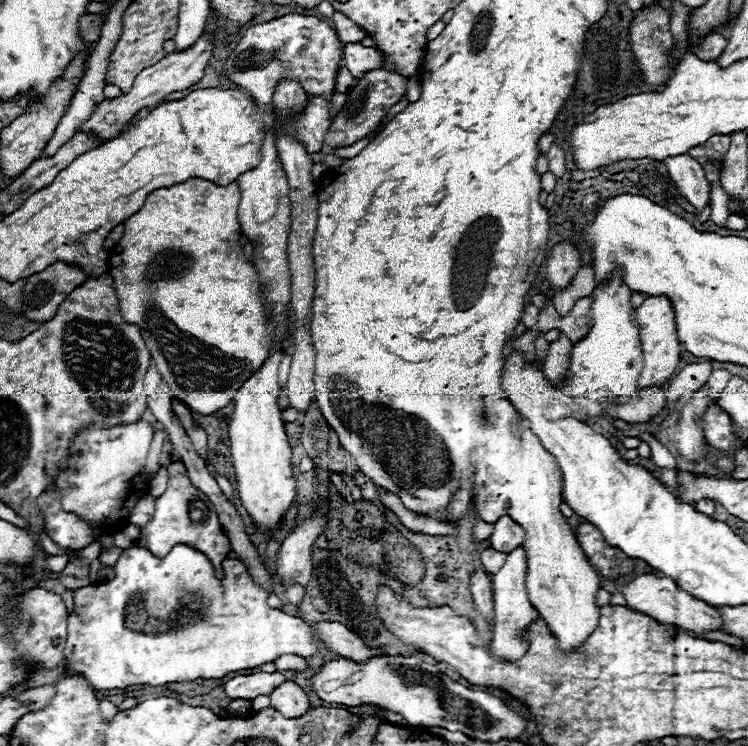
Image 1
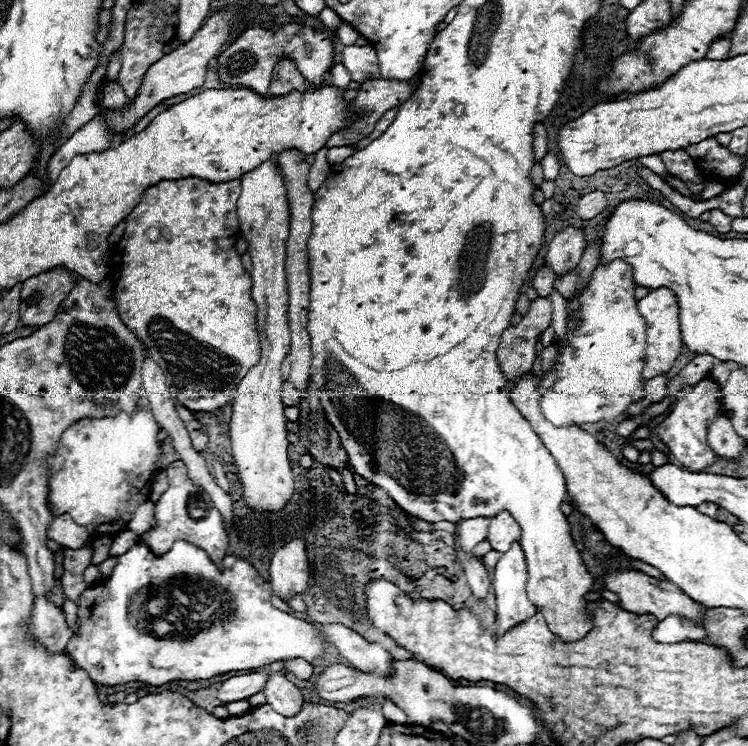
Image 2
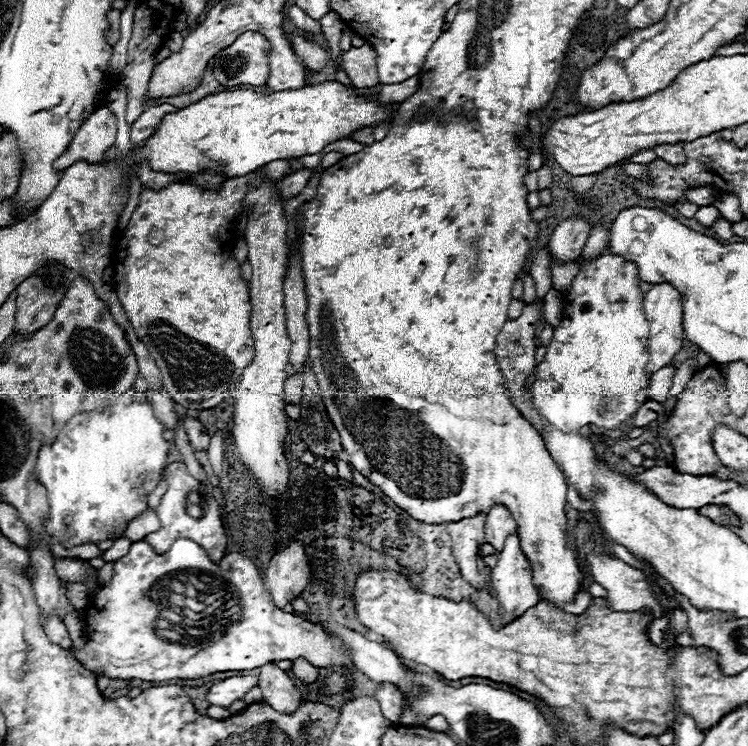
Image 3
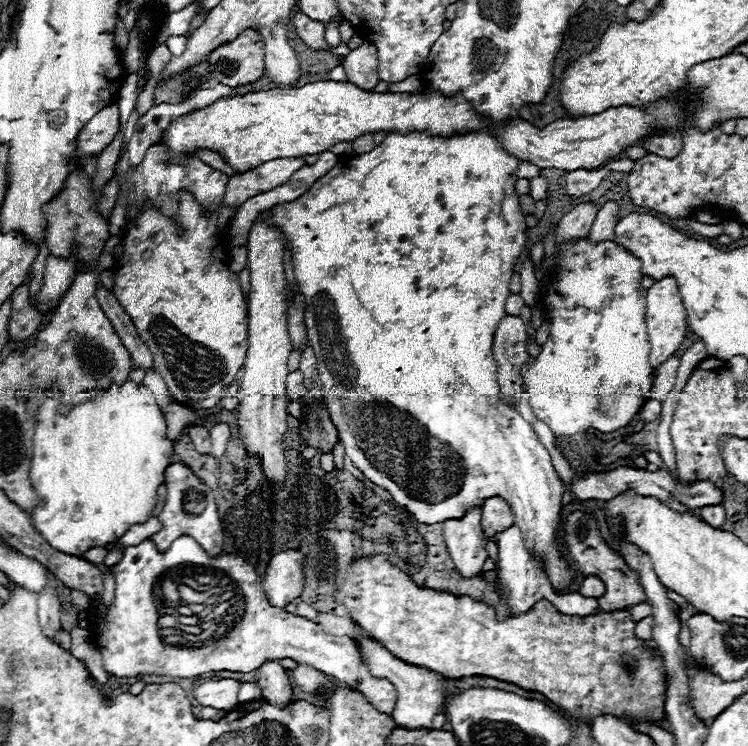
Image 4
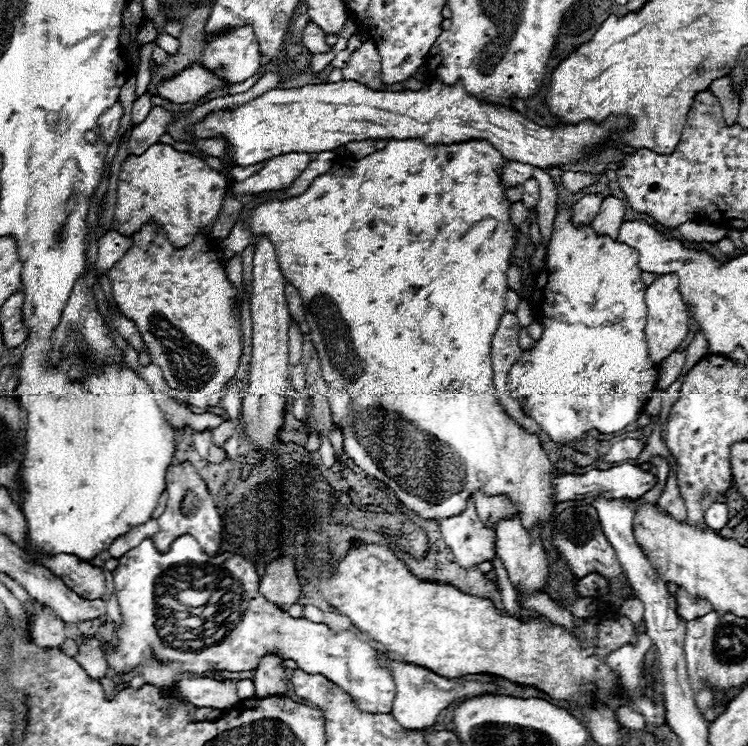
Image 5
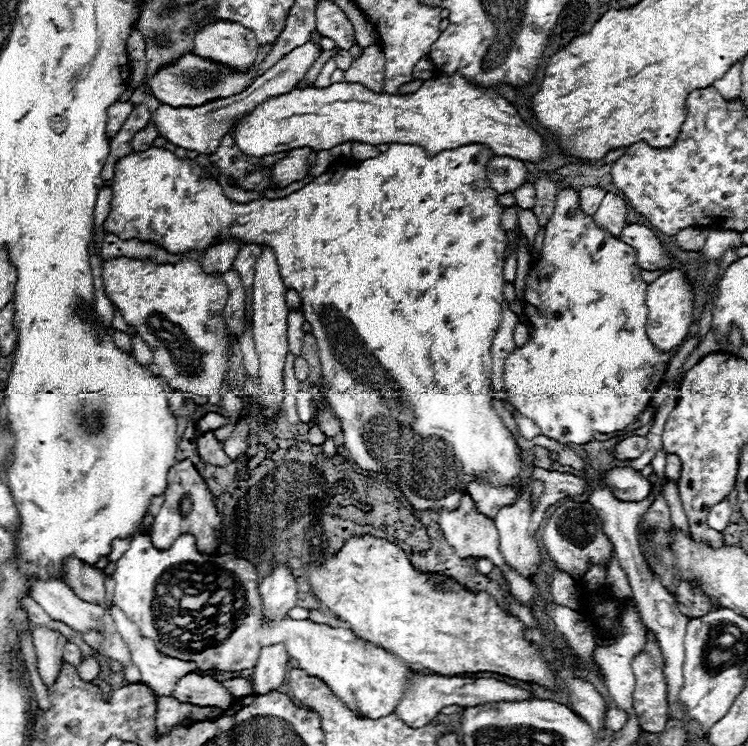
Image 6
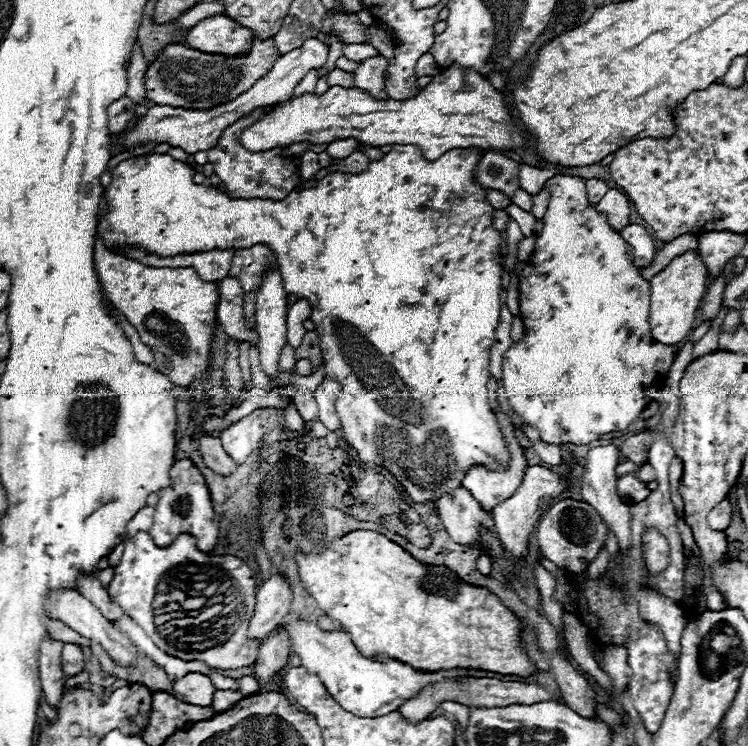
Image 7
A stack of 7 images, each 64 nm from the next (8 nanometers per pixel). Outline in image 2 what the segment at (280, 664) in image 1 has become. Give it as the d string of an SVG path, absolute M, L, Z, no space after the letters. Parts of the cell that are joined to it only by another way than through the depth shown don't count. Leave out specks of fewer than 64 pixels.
M304 658L286 660L286 670L292 672L294 676L312 676L314 674L314 666Z

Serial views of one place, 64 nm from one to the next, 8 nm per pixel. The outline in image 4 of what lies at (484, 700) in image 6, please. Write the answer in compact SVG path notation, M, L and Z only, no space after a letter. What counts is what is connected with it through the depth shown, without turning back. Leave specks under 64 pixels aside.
M360 640L360 646L362 646L364 654L366 654L370 672L376 674L378 678L388 678L388 680L396 686L398 700L396 700L396 708L394 708L394 712L392 712L392 718L396 720L396 724L398 724L400 728L406 728L406 730L430 728L434 716L440 714L440 710L442 710L446 698L452 694L452 692L448 690L448 680L436 676L434 672L430 672L430 670L426 670L426 668L420 668L420 666L402 662L400 658L392 656L392 654L390 654L382 644L378 644L378 642Z

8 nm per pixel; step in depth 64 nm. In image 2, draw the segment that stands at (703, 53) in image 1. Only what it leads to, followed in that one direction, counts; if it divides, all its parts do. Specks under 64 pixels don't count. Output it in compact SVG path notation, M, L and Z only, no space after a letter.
M720 38L720 40L716 40L716 42L710 46L706 58L710 58L710 60L722 60L722 58L726 58L728 54L730 54L730 40Z

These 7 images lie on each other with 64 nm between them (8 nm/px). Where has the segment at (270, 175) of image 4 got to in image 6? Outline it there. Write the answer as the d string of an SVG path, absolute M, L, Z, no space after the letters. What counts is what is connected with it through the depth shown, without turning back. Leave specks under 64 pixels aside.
M296 148L290 152L288 158L278 160L274 164L272 170L272 178L280 184L280 186L288 186L296 180L302 180L308 174L308 154L312 150L310 148Z

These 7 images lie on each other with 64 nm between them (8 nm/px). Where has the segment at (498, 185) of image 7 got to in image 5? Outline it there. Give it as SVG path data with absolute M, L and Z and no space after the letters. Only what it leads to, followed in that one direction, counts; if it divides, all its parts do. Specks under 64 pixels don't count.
M508 162L502 170L500 170L500 180L506 188L518 186L522 182L526 182L532 176L532 166L530 164L520 164L520 162Z

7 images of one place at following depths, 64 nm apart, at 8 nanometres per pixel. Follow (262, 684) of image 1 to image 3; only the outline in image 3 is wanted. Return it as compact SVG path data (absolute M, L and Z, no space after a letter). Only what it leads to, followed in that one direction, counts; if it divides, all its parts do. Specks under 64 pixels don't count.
M232 676L226 680L220 680L218 684L212 684L208 690L208 702L210 706L232 706L232 702L240 700L252 686L258 684L256 676Z

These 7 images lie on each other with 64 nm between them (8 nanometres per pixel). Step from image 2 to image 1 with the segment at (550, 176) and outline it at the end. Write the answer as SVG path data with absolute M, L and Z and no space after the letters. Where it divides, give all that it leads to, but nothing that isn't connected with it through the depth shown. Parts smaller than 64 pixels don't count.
M552 144L552 148L546 152L546 158L548 158L548 170L560 178L564 172L566 172L566 158L564 158L564 150L558 146L558 144Z

